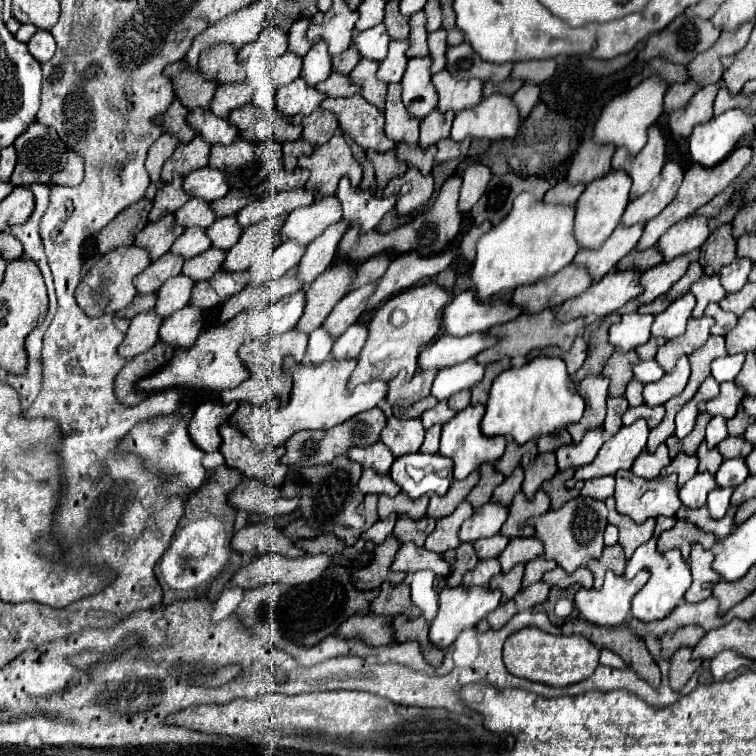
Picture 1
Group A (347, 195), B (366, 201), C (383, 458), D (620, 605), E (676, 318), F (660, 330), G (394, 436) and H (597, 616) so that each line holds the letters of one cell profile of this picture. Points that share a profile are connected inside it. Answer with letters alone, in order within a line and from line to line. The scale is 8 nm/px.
A B
C
D H
E F
G

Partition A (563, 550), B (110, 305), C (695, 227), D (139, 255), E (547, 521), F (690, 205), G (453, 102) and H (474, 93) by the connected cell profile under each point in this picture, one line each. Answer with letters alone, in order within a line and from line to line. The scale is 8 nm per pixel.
A E
B D
C
F
G H

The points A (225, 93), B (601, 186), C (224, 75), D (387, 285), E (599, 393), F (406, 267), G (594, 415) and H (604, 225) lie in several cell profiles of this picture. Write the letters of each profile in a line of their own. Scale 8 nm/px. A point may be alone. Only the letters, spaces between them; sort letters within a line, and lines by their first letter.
A
B H
C
D F
E G

